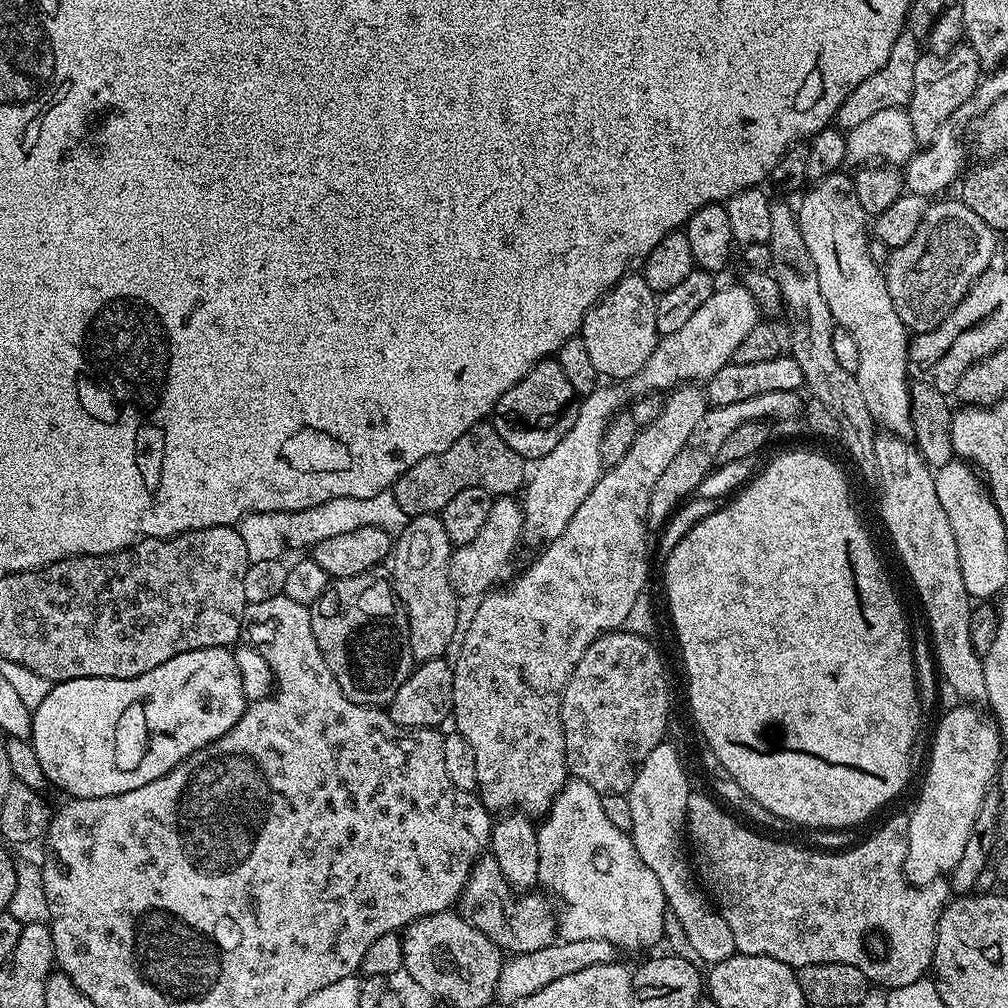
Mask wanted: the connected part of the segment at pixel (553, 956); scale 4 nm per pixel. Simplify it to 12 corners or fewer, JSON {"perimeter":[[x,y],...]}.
{"perimeter":[[602,938],[557,939],[509,955],[496,983],[506,1003],[586,966],[611,964]]}

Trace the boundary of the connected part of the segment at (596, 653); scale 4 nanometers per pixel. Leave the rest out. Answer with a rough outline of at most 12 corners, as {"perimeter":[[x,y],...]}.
{"perimeter":[[603,632],[560,696],[568,771],[627,794],[665,743],[652,642]]}

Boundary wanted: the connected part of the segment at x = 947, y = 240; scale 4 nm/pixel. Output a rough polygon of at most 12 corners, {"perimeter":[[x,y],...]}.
{"perimeter":[[937,199],[883,265],[912,334],[933,332],[993,263],[998,236]]}

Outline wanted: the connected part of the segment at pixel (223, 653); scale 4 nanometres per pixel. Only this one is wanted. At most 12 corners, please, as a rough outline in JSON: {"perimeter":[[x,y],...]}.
{"perimeter":[[228,648],[53,683],[30,743],[65,797],[138,790],[246,701]]}

